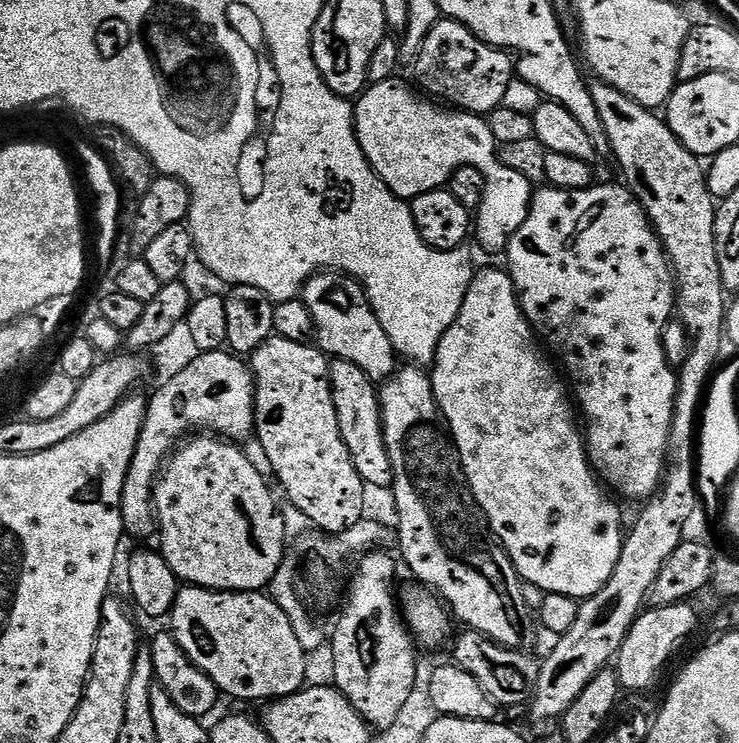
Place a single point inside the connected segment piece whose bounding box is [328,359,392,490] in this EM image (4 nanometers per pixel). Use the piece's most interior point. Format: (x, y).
(356, 397)

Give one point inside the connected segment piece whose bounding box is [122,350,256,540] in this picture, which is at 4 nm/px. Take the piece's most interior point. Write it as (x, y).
(217, 393)

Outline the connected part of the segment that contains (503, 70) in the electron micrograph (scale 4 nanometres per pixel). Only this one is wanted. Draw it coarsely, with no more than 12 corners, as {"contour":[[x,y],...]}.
{"contour":[[440,19],[416,60],[419,87],[487,117],[513,57]]}

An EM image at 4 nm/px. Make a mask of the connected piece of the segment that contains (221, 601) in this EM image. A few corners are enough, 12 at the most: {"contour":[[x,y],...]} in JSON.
{"contour":[[184,586],[182,650],[225,697],[281,700],[308,653],[271,595]]}

